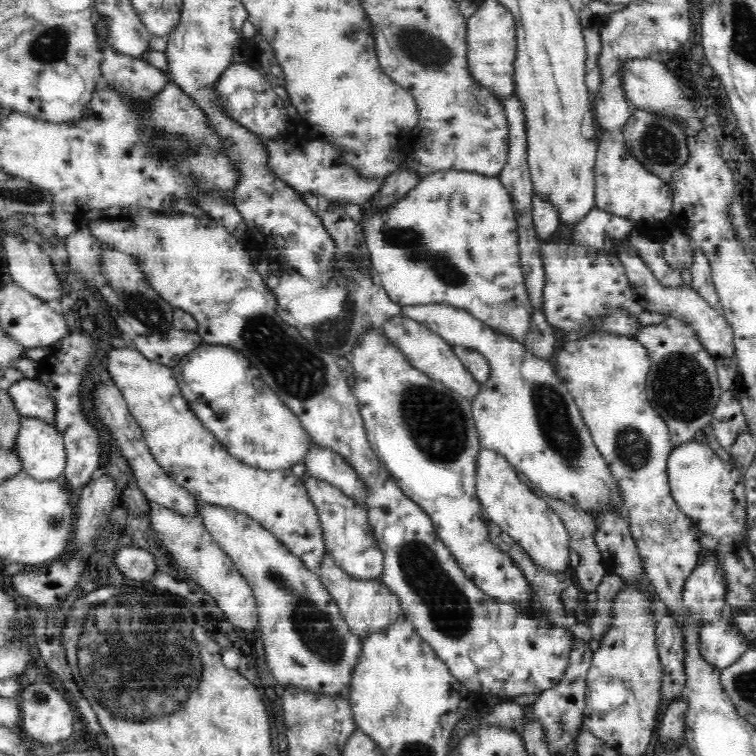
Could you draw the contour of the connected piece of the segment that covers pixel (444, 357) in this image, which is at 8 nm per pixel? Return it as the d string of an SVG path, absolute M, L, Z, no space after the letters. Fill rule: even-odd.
M405 317L392 319L392 322L386 322L381 328L390 342L400 347L410 362L418 370L431 376L434 381L443 383L469 401L481 394L482 384L476 381L473 372L470 372L470 369L466 368L465 364L456 357L453 346L441 335L430 331L424 324Z

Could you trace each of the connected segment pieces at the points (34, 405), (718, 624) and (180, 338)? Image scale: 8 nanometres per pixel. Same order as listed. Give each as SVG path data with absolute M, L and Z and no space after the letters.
M22 377L16 380L7 391L16 410L24 417L37 416L54 425L54 401L44 384L35 378Z
M716 616L697 626L700 656L720 669L738 660L750 646L751 640L732 619Z
M174 329L165 337L140 336L135 339L134 346L148 360L176 368L177 364L200 344L201 340L197 334Z

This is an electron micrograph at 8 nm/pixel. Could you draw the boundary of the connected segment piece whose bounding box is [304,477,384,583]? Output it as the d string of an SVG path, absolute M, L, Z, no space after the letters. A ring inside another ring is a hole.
M304 477L306 495L318 513L322 529L324 548L330 553L338 566L352 579L370 581L382 576L382 551L378 549L378 541L374 540L366 509L355 499L347 497L338 488L320 482L312 477Z

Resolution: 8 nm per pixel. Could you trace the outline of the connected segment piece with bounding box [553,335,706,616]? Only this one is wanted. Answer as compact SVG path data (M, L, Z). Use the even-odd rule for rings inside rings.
M588 336L586 340L566 343L553 365L622 489L629 510L629 528L644 563L645 578L652 583L663 606L677 616L684 616L685 582L701 562L706 548L701 542L703 532L699 524L680 510L671 495L667 470L674 449L666 423L647 399L651 367L648 350L637 340L620 336ZM654 525L664 527L664 540L654 540L645 534Z

